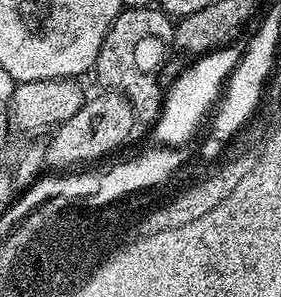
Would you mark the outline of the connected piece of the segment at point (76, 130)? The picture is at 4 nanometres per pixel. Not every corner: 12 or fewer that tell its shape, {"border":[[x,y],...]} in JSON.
{"border":[[113,91],[91,96],[45,146],[54,171],[114,153],[136,118]]}

